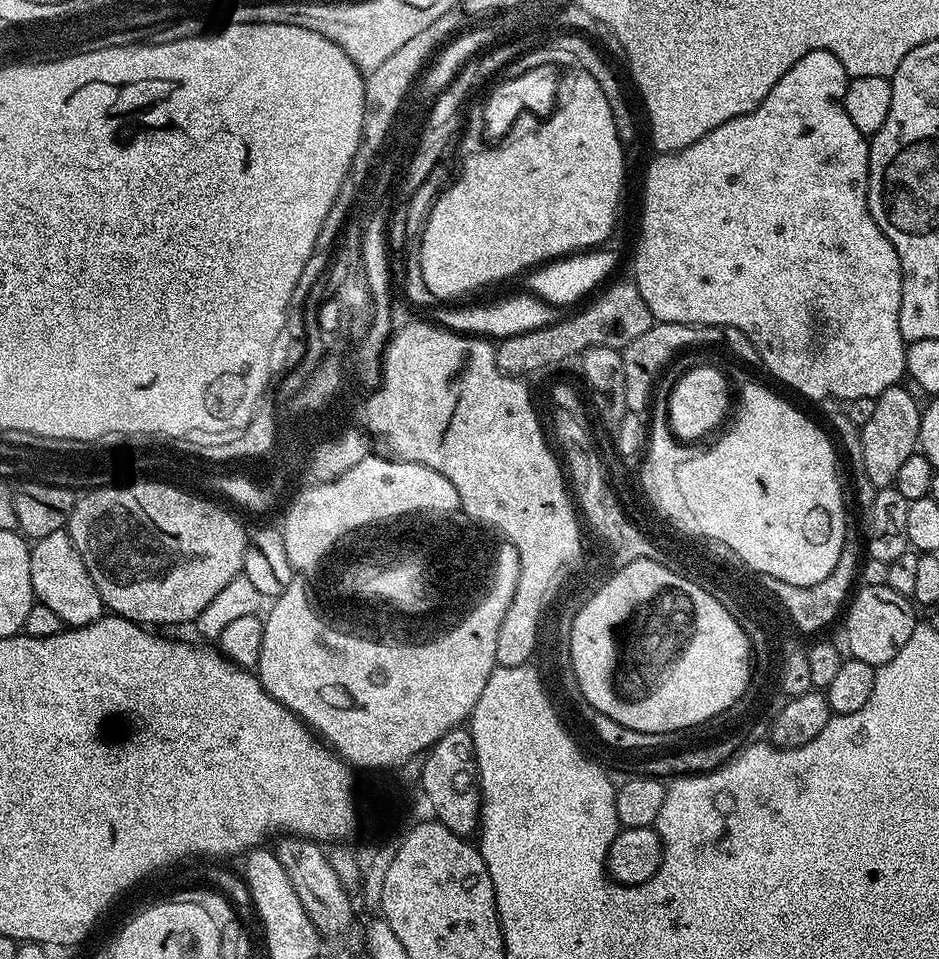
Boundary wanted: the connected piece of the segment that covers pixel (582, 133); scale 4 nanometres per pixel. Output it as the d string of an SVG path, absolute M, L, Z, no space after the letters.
M577 71L577 76L572 80L572 89L568 97L549 115L541 118L535 114L519 116L514 126L504 135L504 139L493 143L491 146L484 146L473 151L465 162L464 169L458 172L454 186L450 186L448 196L441 201L440 208L435 208L430 213L426 222L425 232L421 238L421 264L422 275L426 285L435 299L440 302L455 301L455 296L464 296L467 292L476 292L487 284L496 284L499 280L508 280L511 276L527 273L529 270L547 264L560 257L571 256L572 253L580 253L585 250L595 249L603 245L604 239L612 232L616 224L616 211L620 208L620 191L624 188L624 153L626 148L620 144L618 133L614 126L614 117L610 112L610 105L602 92L602 87L590 76L590 74Z

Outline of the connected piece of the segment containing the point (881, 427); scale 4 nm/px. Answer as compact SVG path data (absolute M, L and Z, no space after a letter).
M904 386L887 388L876 397L874 415L870 422L860 428L862 442L862 462L866 462L866 478L877 490L891 488L898 478L898 469L906 463L906 458L917 451L920 442L920 417L922 404L919 404Z

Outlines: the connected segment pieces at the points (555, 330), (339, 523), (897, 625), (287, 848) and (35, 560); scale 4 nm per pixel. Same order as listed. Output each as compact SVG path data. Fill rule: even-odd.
M620 280L617 284L609 283L604 293L597 300L589 299L581 312L573 316L557 319L555 323L548 324L545 328L530 330L526 333L518 333L501 339L495 345L496 361L503 370L505 376L523 377L524 372L540 372L543 368L552 368L571 356L579 357L588 348L606 346L622 350L634 338L646 334L653 326L652 315L642 302L642 294L638 294L638 286L635 282L628 284Z
M370 454L362 458L358 466L350 466L346 474L333 480L312 482L309 488L296 494L287 501L289 504L284 512L282 531L286 542L286 558L290 558L290 566L297 573L317 567L321 563L320 554L324 548L346 528L352 528L355 524L392 513L404 518L408 516L407 512L452 514L450 512L460 508L458 490L454 490L452 483L442 478L442 474L421 464L390 460L379 454Z
M864 584L861 589L860 593L857 591L851 597L846 608L846 615L843 617L843 620L845 619L844 640L848 643L849 650L852 651L849 652L851 659L879 666L890 662L894 654L898 654L898 650L906 646L906 638L914 634L918 623L917 609L909 597L890 590L887 584L882 586Z
M284 834L275 844L278 862L282 862L282 870L286 870L286 878L290 878L290 886L294 886L298 902L302 902L302 910L306 910L317 932L324 938L342 935L352 924L352 900L348 897L349 889L334 874L327 851L317 841L306 840L302 836Z
M67 531L46 534L46 538L35 541L31 549L32 595L42 606L58 614L61 625L68 628L81 628L93 624L105 615L106 609L98 594L98 586L94 586L94 578L90 578L90 570L86 570L86 562L82 562Z

